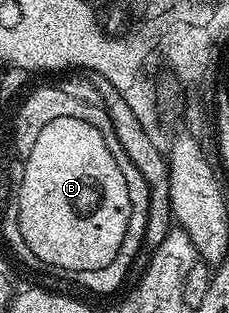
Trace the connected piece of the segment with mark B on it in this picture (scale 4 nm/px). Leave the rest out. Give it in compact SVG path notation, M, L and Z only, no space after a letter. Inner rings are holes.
M60 117L40 132L36 145L32 145L32 153L28 153L21 164L16 198L19 203L19 229L26 246L52 264L98 267L98 263L111 263L120 249L120 241L124 241L130 220L128 185L124 185L124 177L99 130L84 121Z

